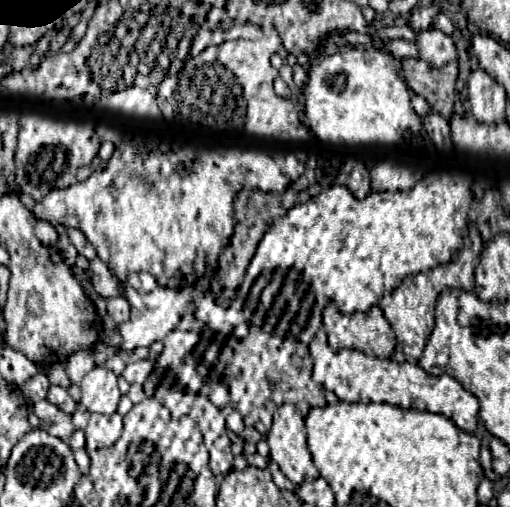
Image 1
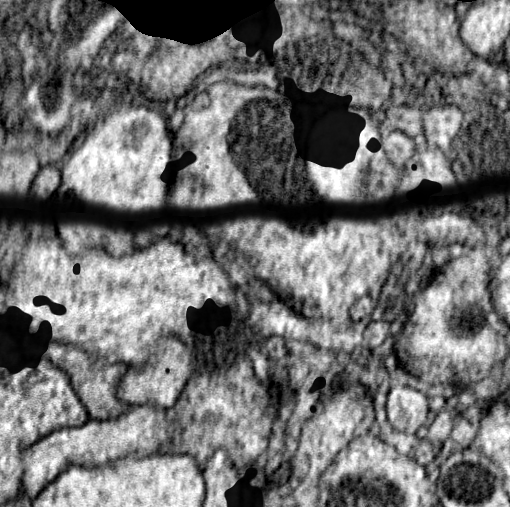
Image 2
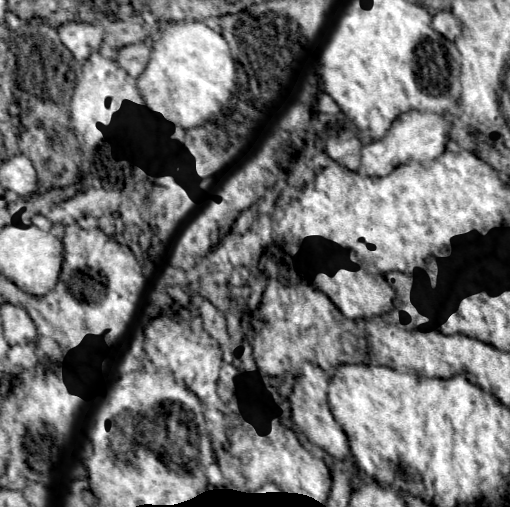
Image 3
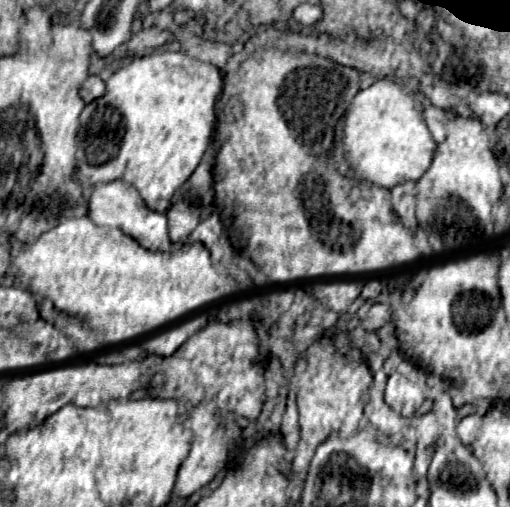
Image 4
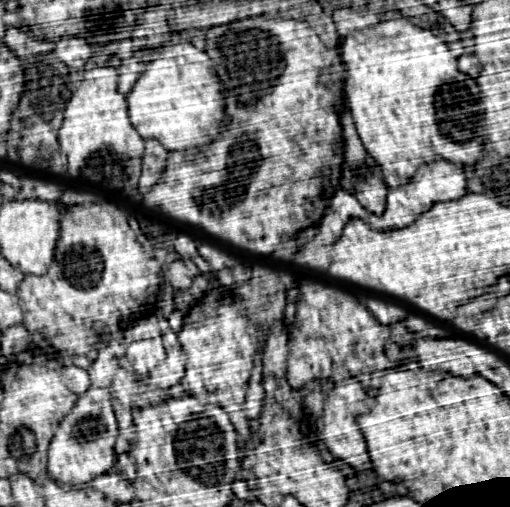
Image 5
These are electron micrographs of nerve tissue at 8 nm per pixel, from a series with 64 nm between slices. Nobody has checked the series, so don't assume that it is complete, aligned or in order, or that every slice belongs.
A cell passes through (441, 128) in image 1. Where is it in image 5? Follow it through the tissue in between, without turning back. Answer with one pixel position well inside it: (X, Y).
(468, 63)

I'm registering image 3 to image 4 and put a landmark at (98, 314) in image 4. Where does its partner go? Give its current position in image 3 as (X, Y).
(432, 244)

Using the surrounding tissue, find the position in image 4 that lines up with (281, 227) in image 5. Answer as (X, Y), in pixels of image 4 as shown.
(271, 258)

